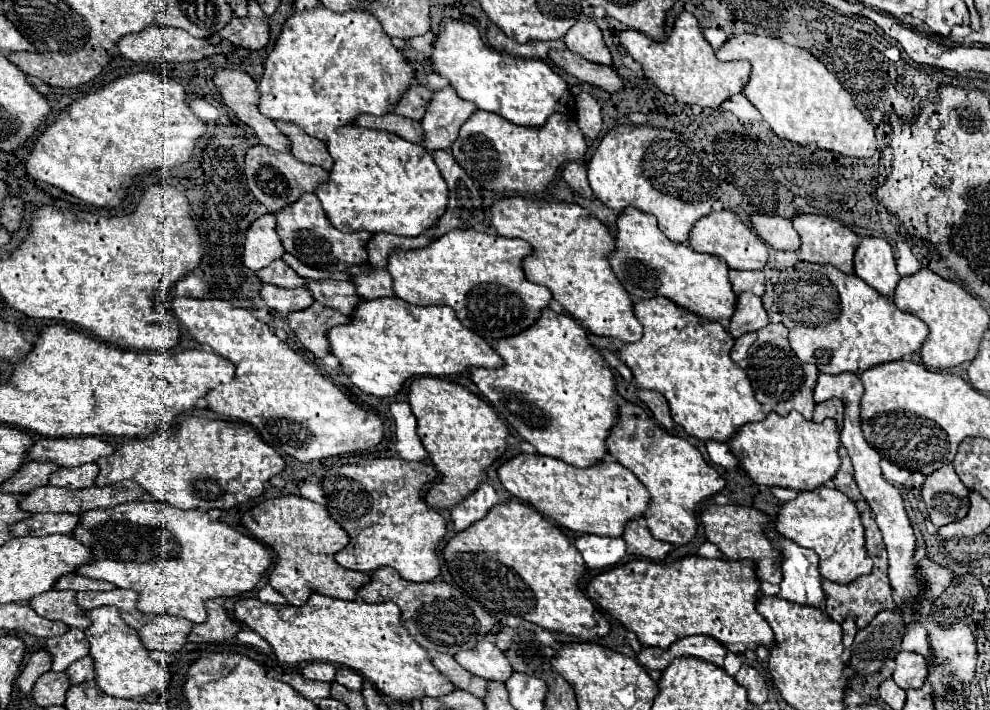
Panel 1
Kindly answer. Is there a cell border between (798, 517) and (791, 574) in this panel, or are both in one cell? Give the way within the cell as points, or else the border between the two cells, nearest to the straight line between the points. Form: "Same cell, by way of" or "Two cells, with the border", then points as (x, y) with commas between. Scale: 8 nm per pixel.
Two cells, with the border (771, 526), (780, 535), (795, 541), (798, 545), (806, 547), (806, 549), (812, 549), (812, 551), (818, 554), (821, 578)

